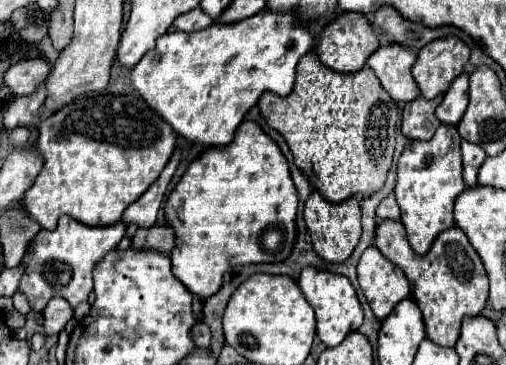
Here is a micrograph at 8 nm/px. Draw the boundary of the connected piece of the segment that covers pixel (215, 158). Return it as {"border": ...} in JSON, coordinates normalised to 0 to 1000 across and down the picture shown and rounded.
{"border":[[[482,329],[455,395],[415,405],[387,433],[328,548],[332,619],[344,619],[348,668],[336,690],[344,756],[391,816],[415,816],[435,795],[439,756],[466,723],[561,718],[585,663],[589,537],[569,444],[549,395],[518,362],[506,334]]]}

